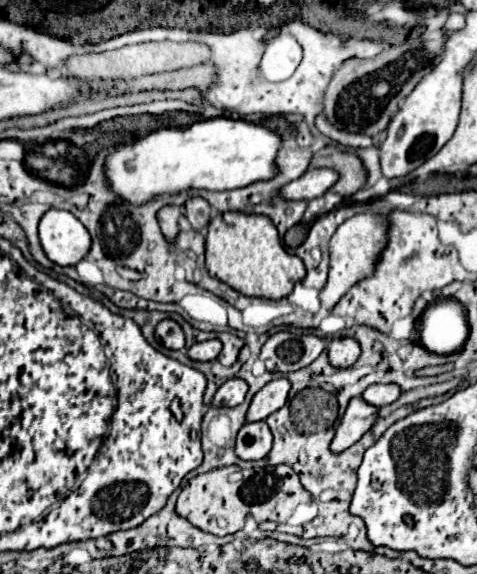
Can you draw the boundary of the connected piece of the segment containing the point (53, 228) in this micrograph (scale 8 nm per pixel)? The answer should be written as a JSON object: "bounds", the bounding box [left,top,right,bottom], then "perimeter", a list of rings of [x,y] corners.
{"bounds":[38,209,90,265],"perimeter":[[[64,209],[42,215],[38,235],[46,257],[56,265],[76,265],[90,251],[90,235],[84,225]]]}

